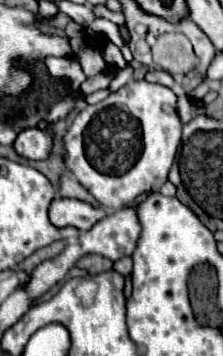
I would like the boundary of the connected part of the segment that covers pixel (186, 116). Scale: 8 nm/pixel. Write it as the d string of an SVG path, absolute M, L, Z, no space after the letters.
M183 90L175 92L177 95L177 112L183 124L189 122L192 118L191 104Z

